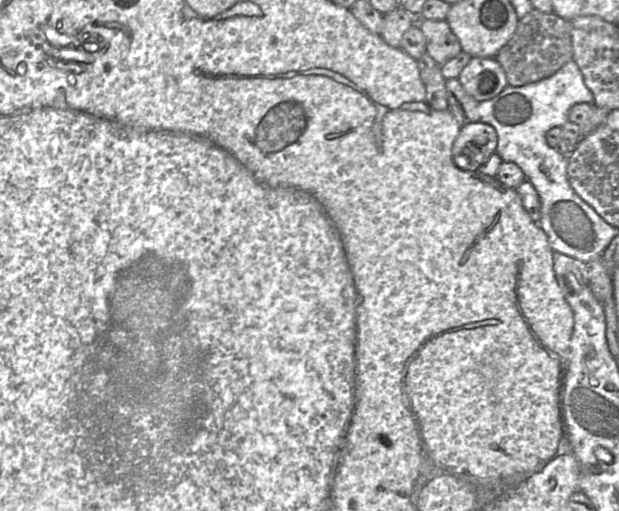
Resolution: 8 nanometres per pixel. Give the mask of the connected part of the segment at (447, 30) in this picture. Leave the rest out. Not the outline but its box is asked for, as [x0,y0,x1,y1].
[417,19,462,65]

